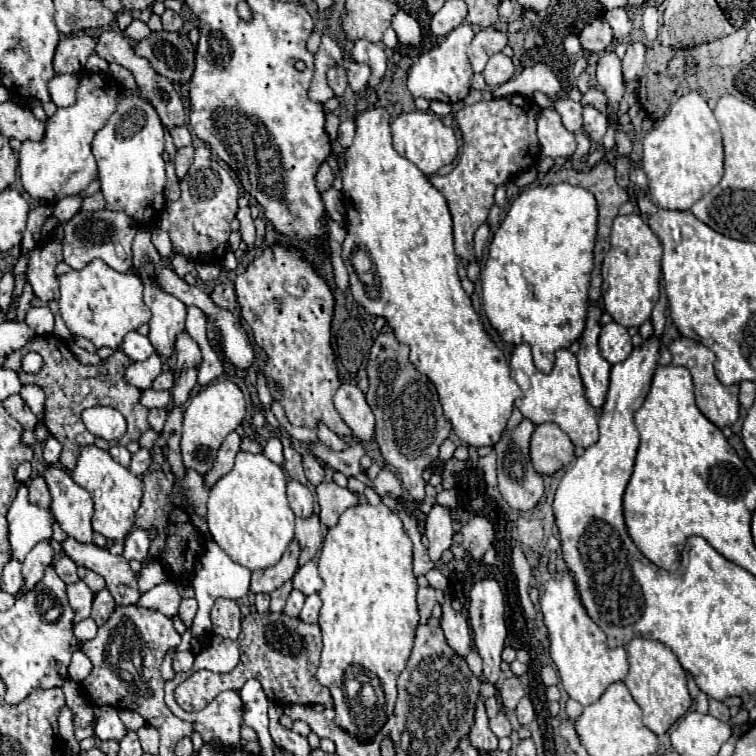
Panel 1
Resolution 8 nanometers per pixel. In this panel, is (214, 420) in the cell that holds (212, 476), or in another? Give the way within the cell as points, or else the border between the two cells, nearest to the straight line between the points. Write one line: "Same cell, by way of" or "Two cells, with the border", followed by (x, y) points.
Two cells, with the border (203, 475), (213, 467), (217, 452), (225, 438), (230, 433), (239, 430)

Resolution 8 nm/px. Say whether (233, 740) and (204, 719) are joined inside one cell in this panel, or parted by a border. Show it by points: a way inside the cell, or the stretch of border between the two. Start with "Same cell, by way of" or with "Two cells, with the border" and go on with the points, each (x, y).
Same cell, by way of (223, 732)

